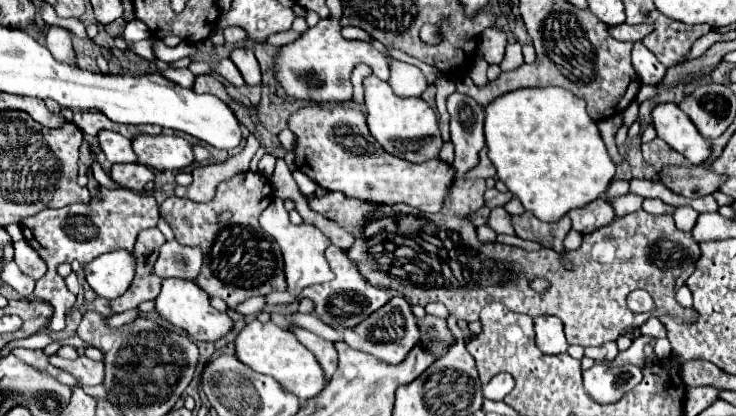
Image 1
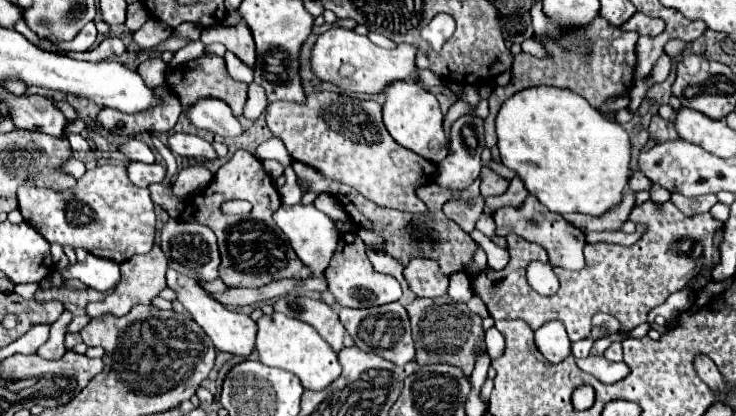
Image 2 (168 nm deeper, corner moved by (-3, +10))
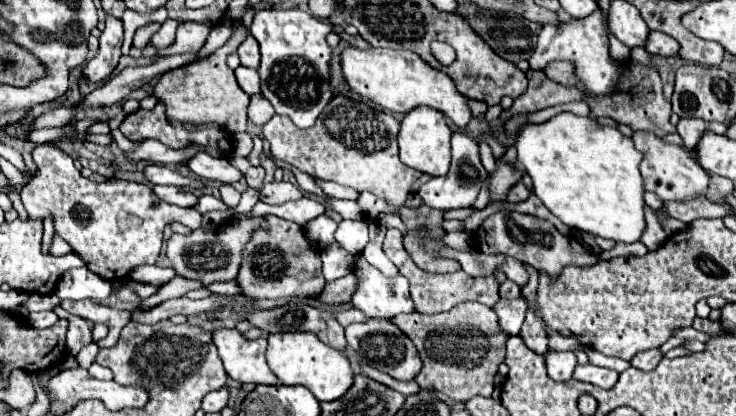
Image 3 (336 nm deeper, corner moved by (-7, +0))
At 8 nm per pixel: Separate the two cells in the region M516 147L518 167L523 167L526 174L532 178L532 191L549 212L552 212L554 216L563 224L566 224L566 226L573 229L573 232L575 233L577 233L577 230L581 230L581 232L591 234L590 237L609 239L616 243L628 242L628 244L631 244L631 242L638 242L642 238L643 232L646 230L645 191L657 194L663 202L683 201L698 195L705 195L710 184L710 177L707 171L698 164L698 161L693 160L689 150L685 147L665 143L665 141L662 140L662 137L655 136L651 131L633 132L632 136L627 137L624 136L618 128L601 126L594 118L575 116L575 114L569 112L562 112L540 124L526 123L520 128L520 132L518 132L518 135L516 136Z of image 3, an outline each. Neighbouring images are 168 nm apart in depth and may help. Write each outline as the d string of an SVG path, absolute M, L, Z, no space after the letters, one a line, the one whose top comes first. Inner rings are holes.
M562 112L553 118L547 119L547 121L543 123L535 124L529 122L523 125L516 136L516 147L517 165L518 167L523 167L526 174L532 178L532 191L534 195L543 203L549 212L552 212L563 224L573 229L573 232L577 233L577 230L581 230L581 232L591 234L590 237L609 239L616 243L628 242L628 244L631 244L631 242L640 241L644 230L646 230L645 188L639 171L640 162L644 158L644 153L635 148L631 137L624 136L618 128L601 126L594 118L575 116L575 114L569 112Z
M651 131L633 132L630 137L635 148L644 153L639 171L644 181L645 191L657 194L663 202L683 201L706 194L710 177L698 161L693 160L689 150L682 146L665 143L662 137L655 136Z

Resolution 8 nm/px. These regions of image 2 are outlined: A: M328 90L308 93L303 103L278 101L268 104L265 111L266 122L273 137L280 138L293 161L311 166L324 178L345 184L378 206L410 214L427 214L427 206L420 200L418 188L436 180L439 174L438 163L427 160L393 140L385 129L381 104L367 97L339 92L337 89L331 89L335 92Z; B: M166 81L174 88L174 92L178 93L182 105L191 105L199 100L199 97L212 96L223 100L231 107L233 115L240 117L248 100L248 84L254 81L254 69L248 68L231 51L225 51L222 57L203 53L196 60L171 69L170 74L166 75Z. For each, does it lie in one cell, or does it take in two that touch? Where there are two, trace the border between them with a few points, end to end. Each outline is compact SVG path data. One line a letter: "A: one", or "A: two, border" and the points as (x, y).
A: one
B: two, border (222, 57), (228, 74), (247, 85)

